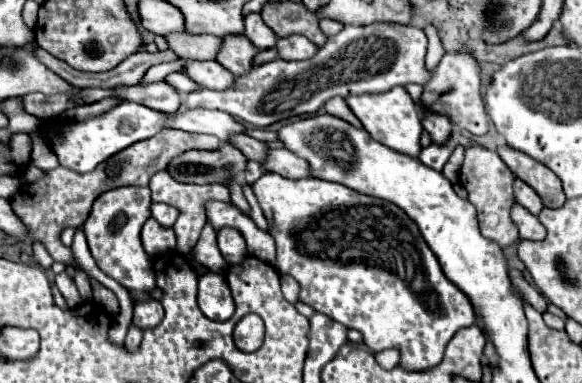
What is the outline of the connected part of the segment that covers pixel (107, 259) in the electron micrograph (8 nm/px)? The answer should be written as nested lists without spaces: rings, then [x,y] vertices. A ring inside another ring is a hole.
[[[125,186],[115,188],[105,194],[101,194],[95,204],[93,212],[83,224],[83,232],[89,244],[89,250],[97,262],[97,266],[117,280],[121,286],[125,286],[131,292],[133,302],[147,300],[149,292],[155,288],[155,276],[151,276],[151,262],[141,246],[139,232],[145,224],[145,220],[151,218],[151,196],[149,188],[139,186]]]

